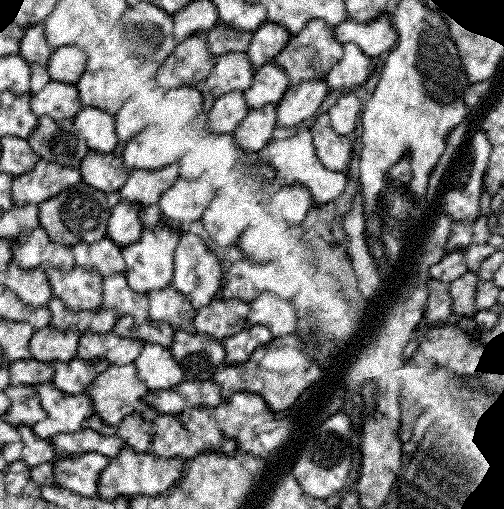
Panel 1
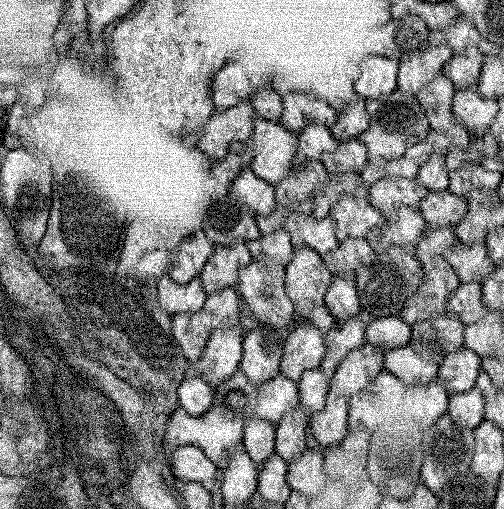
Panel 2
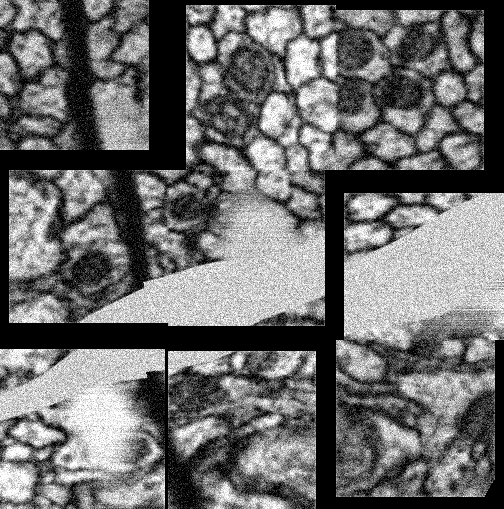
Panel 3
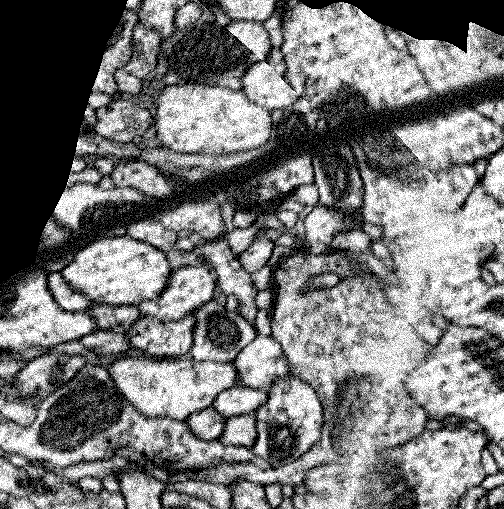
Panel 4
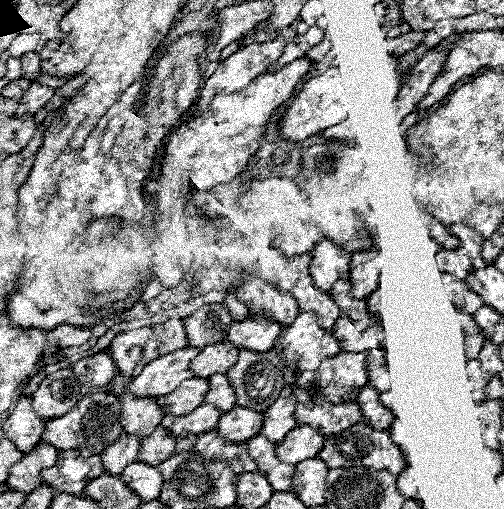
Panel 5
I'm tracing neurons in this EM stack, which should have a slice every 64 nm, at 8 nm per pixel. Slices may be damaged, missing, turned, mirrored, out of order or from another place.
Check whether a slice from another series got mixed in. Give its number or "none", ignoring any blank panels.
4

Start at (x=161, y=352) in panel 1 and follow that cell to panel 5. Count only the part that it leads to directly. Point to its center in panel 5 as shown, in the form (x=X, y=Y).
(x=366, y=268)

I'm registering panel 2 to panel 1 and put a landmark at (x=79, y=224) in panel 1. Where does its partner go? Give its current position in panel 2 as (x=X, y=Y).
(x=383, y=280)

